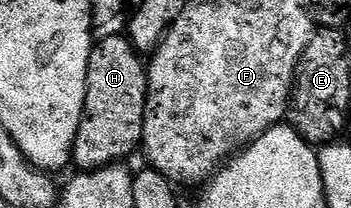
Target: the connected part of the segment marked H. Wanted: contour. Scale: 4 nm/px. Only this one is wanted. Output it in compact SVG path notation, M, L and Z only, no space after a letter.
M127 35L108 36L105 40L95 41L90 54L88 67L88 89L84 103L84 117L78 130L78 138L74 142L72 164L80 172L95 172L97 168L106 168L110 164L127 161L132 151L139 149L144 143L144 115L148 105L148 69L141 53Z

